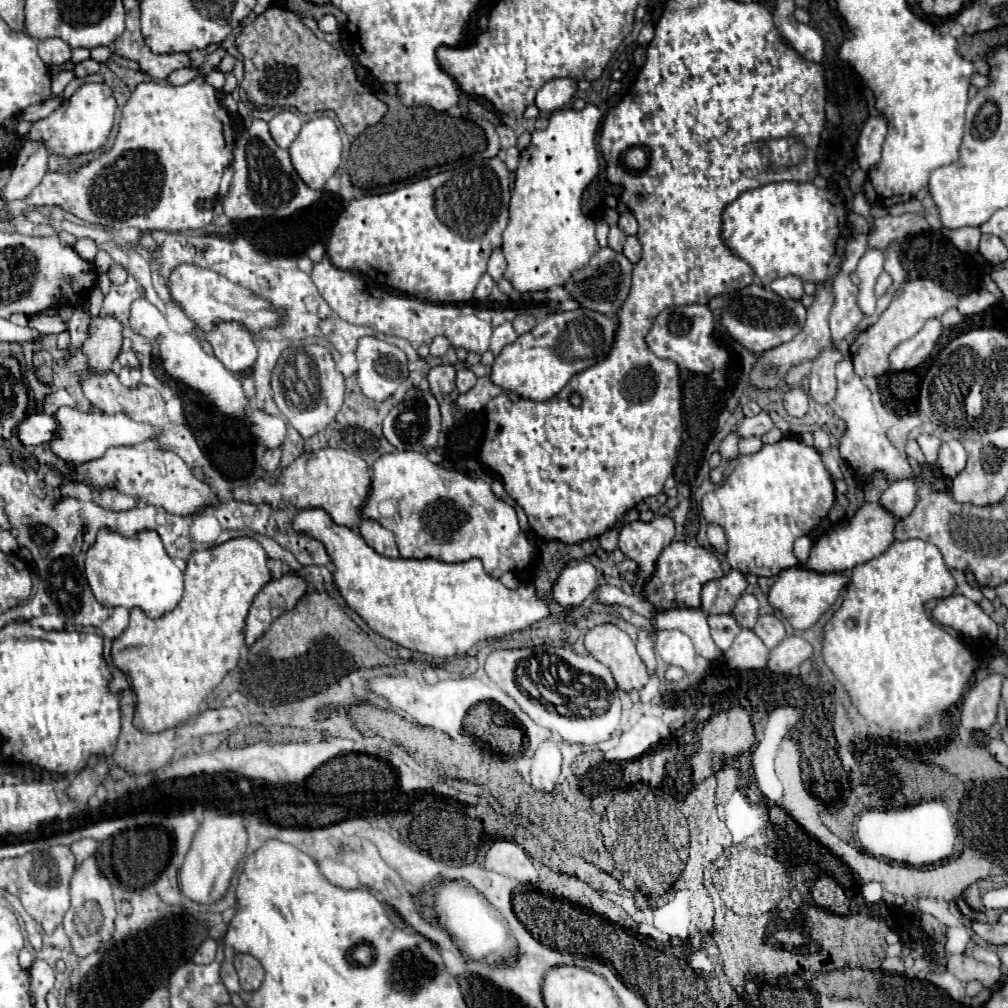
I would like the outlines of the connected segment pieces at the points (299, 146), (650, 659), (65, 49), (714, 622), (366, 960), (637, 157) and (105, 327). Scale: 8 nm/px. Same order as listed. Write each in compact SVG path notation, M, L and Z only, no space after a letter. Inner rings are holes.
M328 116L308 120L302 126L298 138L290 146L290 158L292 158L292 166L296 168L296 172L308 186L312 186L314 190L324 188L328 178L334 176L334 172L338 170L342 162L342 138L340 138L340 132L334 120Z
M640 628L638 630L638 654L640 658L644 658L648 670L656 670L658 660L656 660L656 652L654 652L654 636L650 632L650 628Z
M46 38L38 42L38 56L50 66L50 64L64 64L70 60L72 50L62 38Z
M712 614L712 616L708 616L708 626L712 630L712 638L714 638L716 646L722 652L726 652L730 648L732 640L742 630L742 628L738 628L736 620L730 614Z
M358 944L354 950L352 950L352 960L356 964L362 964L362 966L368 966L372 962L372 948L368 944Z
M640 146L632 148L630 150L630 168L632 170L642 170L644 166L646 166L646 152Z
M90 316L84 354L94 370L110 370L122 348L122 322L116 316Z

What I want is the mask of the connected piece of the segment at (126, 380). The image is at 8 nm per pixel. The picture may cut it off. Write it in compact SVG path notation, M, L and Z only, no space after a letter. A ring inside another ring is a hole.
M122 368L120 370L120 380L126 386L138 386L140 384L140 368Z

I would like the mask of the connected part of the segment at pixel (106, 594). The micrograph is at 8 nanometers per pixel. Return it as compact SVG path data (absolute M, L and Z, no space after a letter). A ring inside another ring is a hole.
M100 528L96 542L86 552L86 578L104 606L142 608L148 616L158 618L176 608L182 598L182 572L168 556L156 530L140 530L134 536L122 536L110 528Z

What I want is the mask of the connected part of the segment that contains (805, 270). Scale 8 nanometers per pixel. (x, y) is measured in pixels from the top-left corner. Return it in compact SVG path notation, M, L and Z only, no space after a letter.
M774 182L750 192L744 192L736 202L724 210L722 238L728 242L734 254L744 258L768 286L774 278L794 274L802 282L824 282L840 272L840 260L844 254L842 226L846 226L846 208L840 196L830 188L818 188L812 182Z

